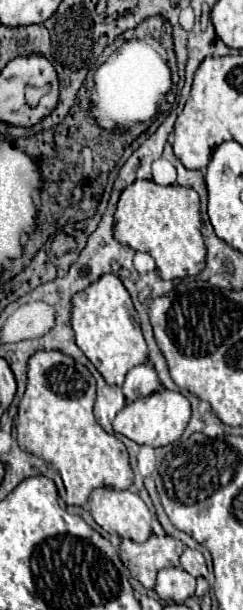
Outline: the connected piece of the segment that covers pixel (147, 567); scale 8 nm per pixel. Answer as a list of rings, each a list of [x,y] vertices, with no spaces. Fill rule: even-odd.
[[[152,535],[144,543],[134,543],[132,539],[122,539],[120,557],[132,575],[146,587],[152,589],[156,573],[164,567],[178,567],[182,551],[186,546],[182,541],[172,537]]]

